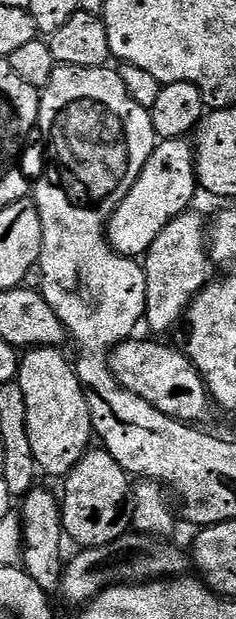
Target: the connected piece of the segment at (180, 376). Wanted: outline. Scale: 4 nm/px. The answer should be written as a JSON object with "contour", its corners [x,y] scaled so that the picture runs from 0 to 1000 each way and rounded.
{"contour":[[[559,543],[466,567],[462,590],[487,612],[547,627],[564,640],[597,640],[614,653],[648,653],[665,666],[699,666],[699,672],[746,675],[758,682],[856,683],[843,680],[873,672],[877,661],[898,661],[903,645],[843,596],[792,580],[771,564],[737,565],[691,549],[589,544]]]}

